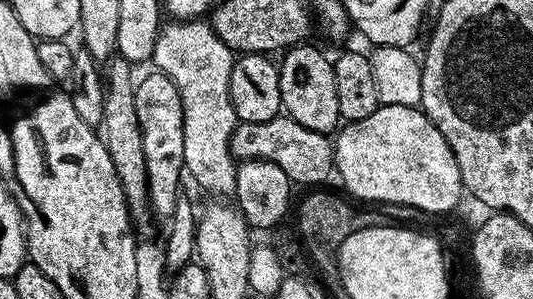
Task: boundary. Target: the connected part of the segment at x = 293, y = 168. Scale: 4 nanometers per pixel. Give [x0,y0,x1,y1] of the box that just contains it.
[231,113,335,185]

